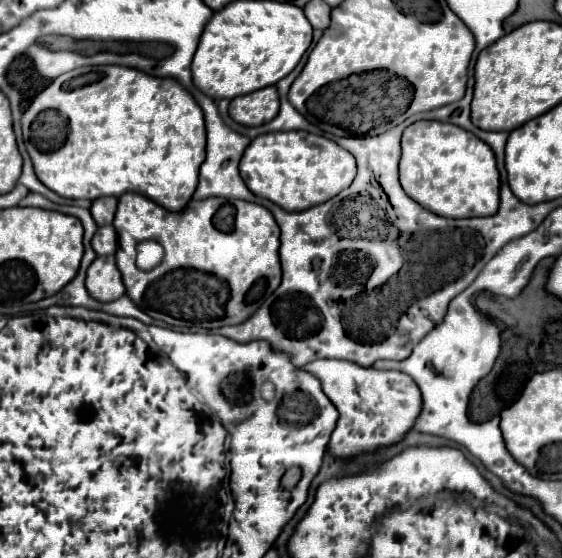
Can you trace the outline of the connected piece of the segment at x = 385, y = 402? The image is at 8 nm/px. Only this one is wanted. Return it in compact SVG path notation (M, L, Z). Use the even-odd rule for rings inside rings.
M318 359L302 369L320 379L322 391L340 413L328 443L328 453L334 459L354 459L362 453L374 453L400 443L420 415L420 389L406 373L378 371L374 367L364 369L352 361L340 359Z

